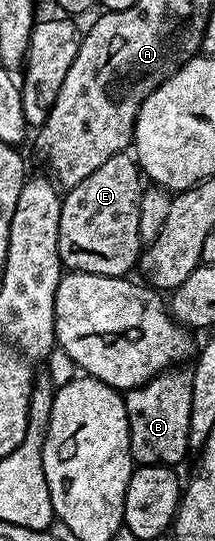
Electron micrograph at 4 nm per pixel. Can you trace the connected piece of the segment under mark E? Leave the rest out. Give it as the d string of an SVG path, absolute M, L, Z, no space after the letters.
M128 152L117 153L111 159L101 161L98 169L93 169L70 193L66 192L61 198L61 214L59 215L59 255L61 264L66 270L78 273L94 273L95 275L107 275L108 277L124 277L134 272L139 258L143 252L143 244L139 233L139 215L141 209L141 195L143 192L143 174L134 158Z

